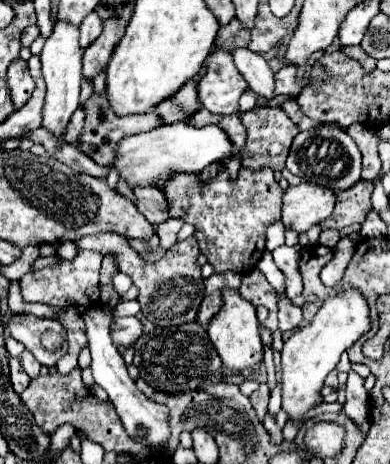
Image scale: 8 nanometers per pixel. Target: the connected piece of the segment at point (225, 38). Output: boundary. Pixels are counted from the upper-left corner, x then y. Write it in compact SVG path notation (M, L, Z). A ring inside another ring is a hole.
M232 19L232 23L228 23L228 27L220 27L216 45L232 51L234 47L246 47L248 39L250 39L248 27L240 27L240 21Z

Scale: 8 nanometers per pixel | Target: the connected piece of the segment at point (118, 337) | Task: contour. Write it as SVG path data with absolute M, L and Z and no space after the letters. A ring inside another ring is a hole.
M116 317L110 327L110 337L116 347L128 347L142 335L142 323L138 317Z

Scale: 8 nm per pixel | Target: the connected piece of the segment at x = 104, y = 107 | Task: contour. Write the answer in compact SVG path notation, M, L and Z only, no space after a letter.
M92 95L86 103L84 103L84 111L86 111L86 123L84 123L84 131L82 131L82 151L94 159L100 165L110 167L112 165L112 157L114 157L114 147L116 143L130 133L140 133L140 131L150 131L158 125L162 125L162 117L158 113L144 113L144 115L126 115L126 117L114 117L114 113L108 107L108 99L106 95Z

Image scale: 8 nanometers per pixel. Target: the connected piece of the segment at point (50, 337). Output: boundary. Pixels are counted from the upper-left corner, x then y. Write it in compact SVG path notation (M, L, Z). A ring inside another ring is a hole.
M14 313L8 321L10 335L20 341L42 365L56 365L64 355L64 327L58 319L42 319L36 315Z

